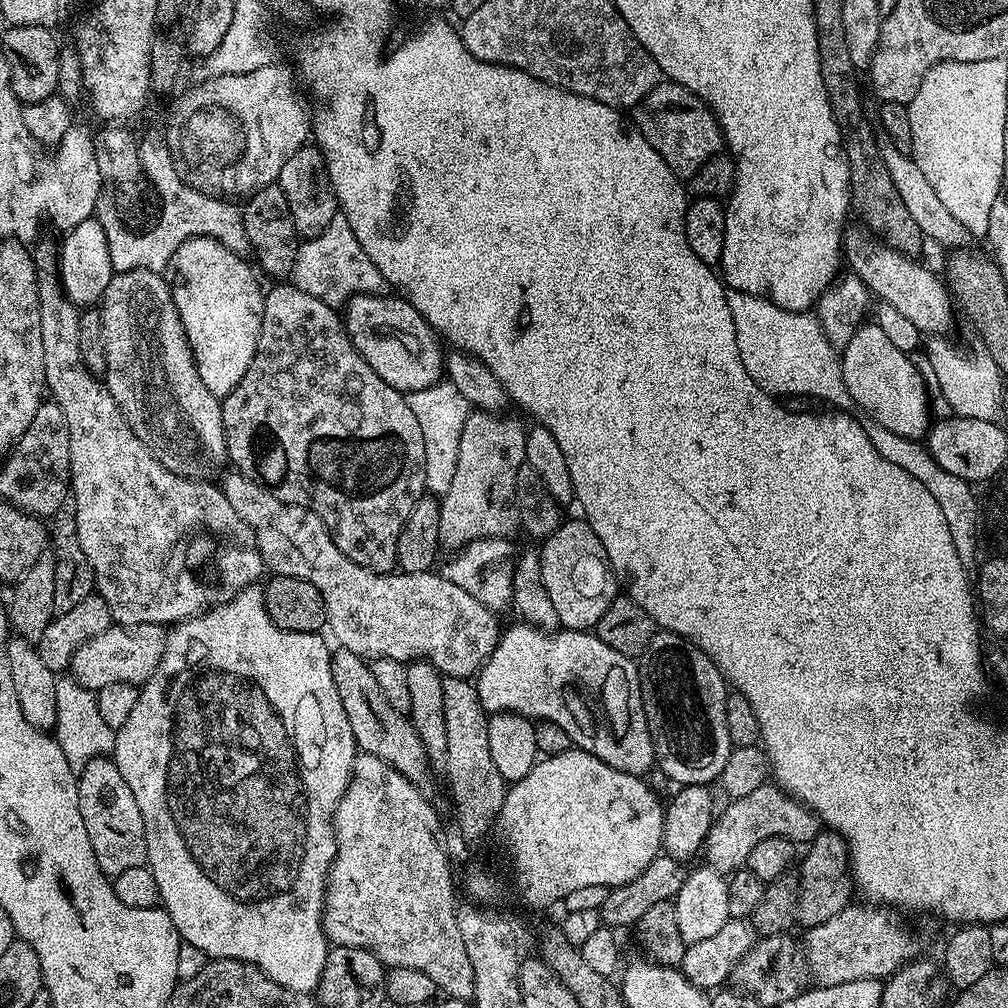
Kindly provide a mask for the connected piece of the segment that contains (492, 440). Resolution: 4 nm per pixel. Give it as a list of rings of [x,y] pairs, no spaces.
[[[479,410],[469,411],[466,418],[466,426],[462,426],[462,442],[458,442],[458,467],[454,470],[454,479],[450,481],[450,490],[446,490],[446,494],[440,500],[440,510],[438,513],[438,530],[436,535],[439,543],[444,544],[448,550],[459,550],[464,545],[481,540],[487,536],[498,536],[501,538],[511,537],[512,531],[517,531],[518,521],[516,519],[516,479],[518,478],[518,470],[526,463],[524,451],[526,450],[526,428],[525,425],[520,425],[512,416],[504,416],[505,414],[497,414],[494,412],[482,412]]]

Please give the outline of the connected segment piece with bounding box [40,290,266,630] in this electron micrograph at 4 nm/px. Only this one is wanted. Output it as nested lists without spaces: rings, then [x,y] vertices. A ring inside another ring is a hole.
[[[46,290],[40,292],[44,382],[47,395],[55,400],[56,405],[62,410],[62,418],[66,418],[66,430],[70,434],[70,470],[72,471],[70,500],[76,509],[76,533],[80,548],[84,552],[84,557],[88,559],[92,573],[96,575],[95,591],[108,603],[108,607],[112,610],[113,621],[129,630],[140,630],[145,626],[160,626],[156,624],[175,626],[194,616],[200,616],[208,609],[226,603],[227,600],[233,600],[242,589],[253,587],[259,581],[256,579],[262,574],[265,575],[264,560],[260,556],[256,536],[250,530],[250,526],[246,526],[246,522],[242,522],[242,518],[238,518],[238,514],[234,514],[234,506],[230,506],[230,502],[226,502],[226,494],[217,485],[215,488],[212,484],[203,484],[203,479],[180,476],[177,472],[166,470],[166,466],[162,466],[140,443],[140,439],[132,433],[126,418],[109,394],[105,381],[93,376],[90,370],[86,370],[86,362],[82,362],[82,354],[78,351],[78,322],[81,309],[67,296],[59,291],[56,292],[46,292]]]

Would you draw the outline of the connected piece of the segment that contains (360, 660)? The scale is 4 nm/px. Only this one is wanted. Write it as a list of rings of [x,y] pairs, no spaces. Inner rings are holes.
[[[337,647],[332,652],[332,677],[338,690],[338,698],[342,698],[342,710],[346,710],[346,722],[350,722],[357,749],[369,756],[377,756],[382,762],[401,772],[410,783],[423,785],[430,767],[426,746],[422,746],[422,738],[418,738],[418,730],[414,730],[411,719],[396,712],[394,706],[386,702],[382,690],[378,690],[371,663],[365,657]]]

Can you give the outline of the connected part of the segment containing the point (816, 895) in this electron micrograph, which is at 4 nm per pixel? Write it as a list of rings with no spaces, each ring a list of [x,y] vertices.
[[[821,830],[805,852],[808,853],[798,871],[800,889],[796,899],[796,924],[804,924],[805,929],[810,929],[853,903],[854,881],[848,862],[848,844],[837,832]]]

